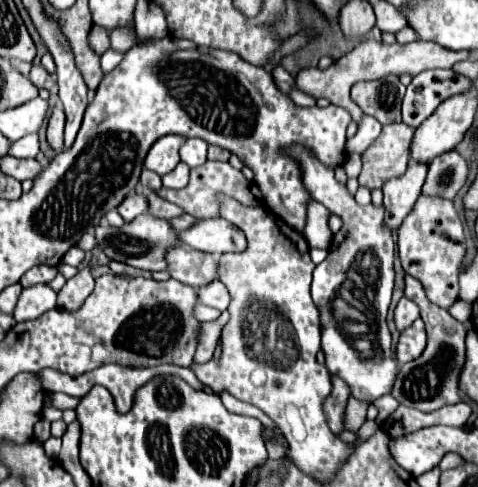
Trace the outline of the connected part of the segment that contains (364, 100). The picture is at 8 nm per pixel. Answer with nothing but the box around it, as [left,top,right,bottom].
[352,75,406,125]

